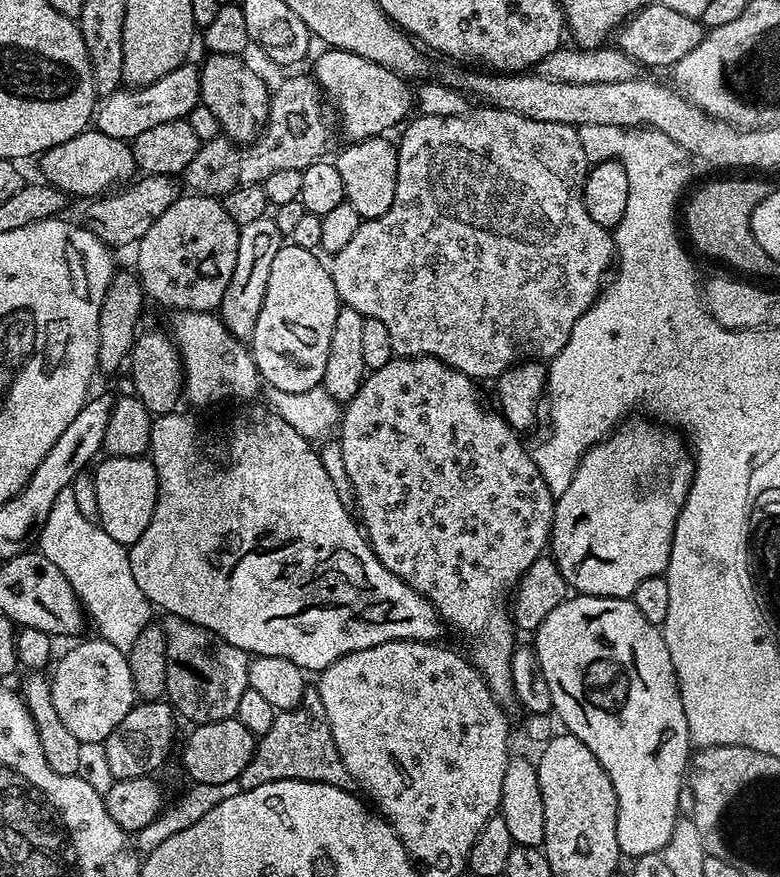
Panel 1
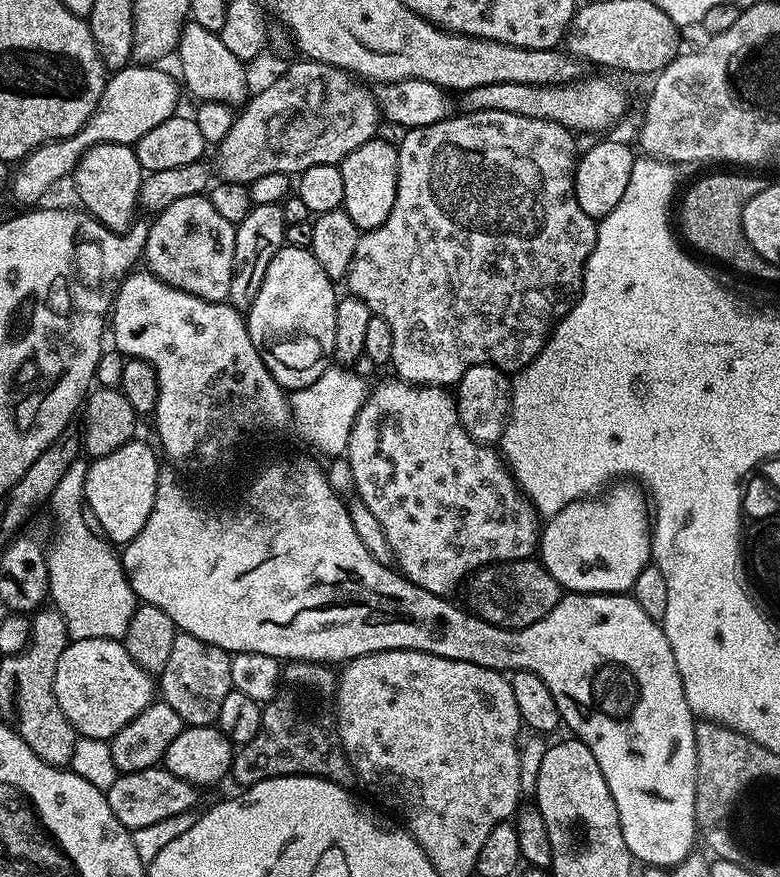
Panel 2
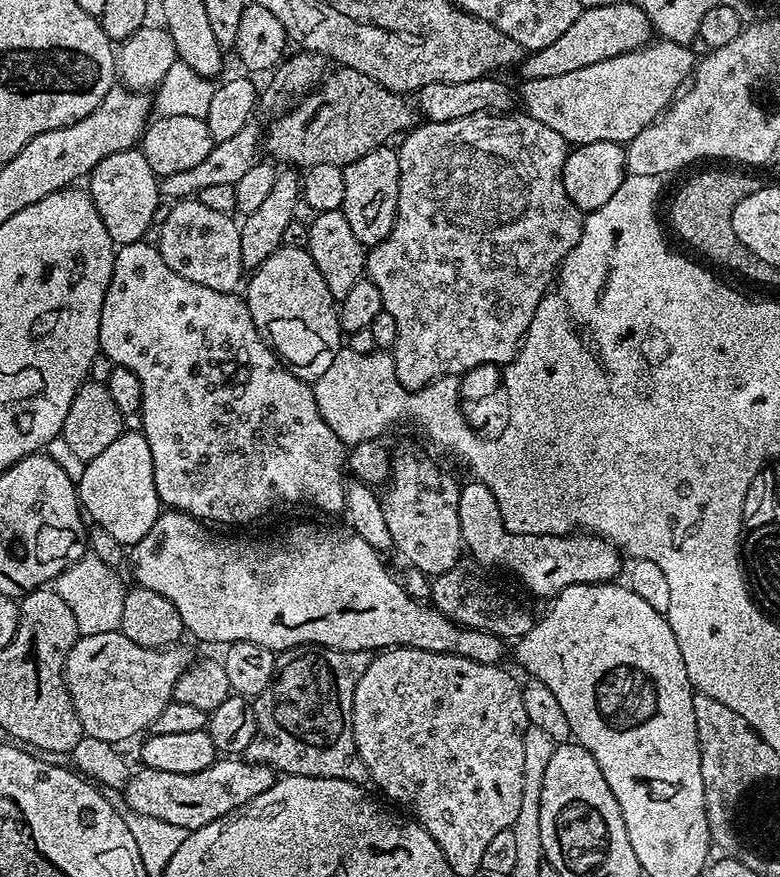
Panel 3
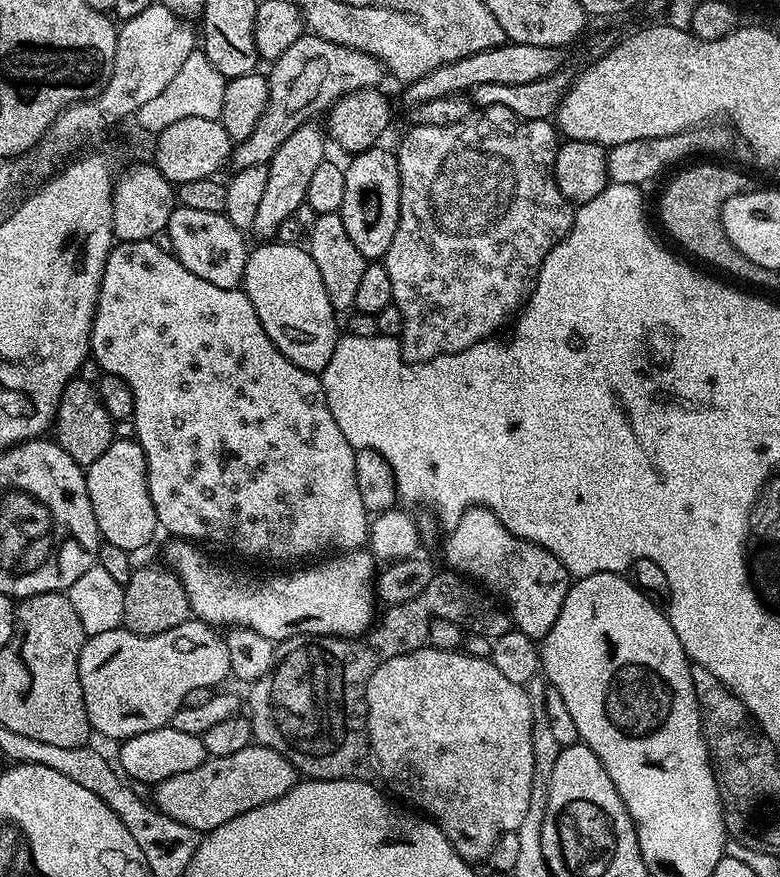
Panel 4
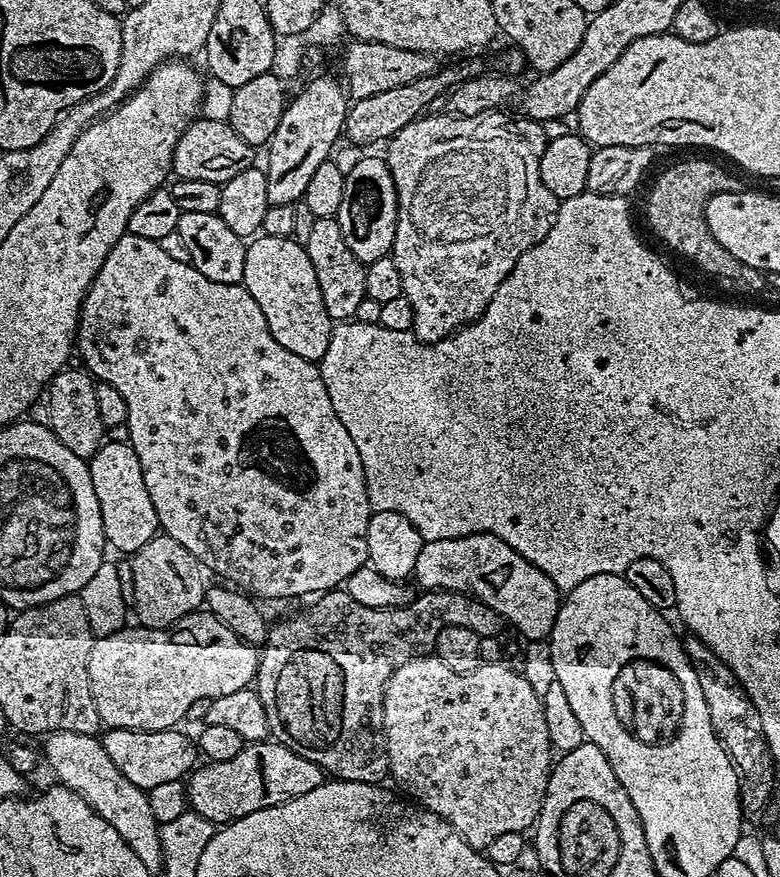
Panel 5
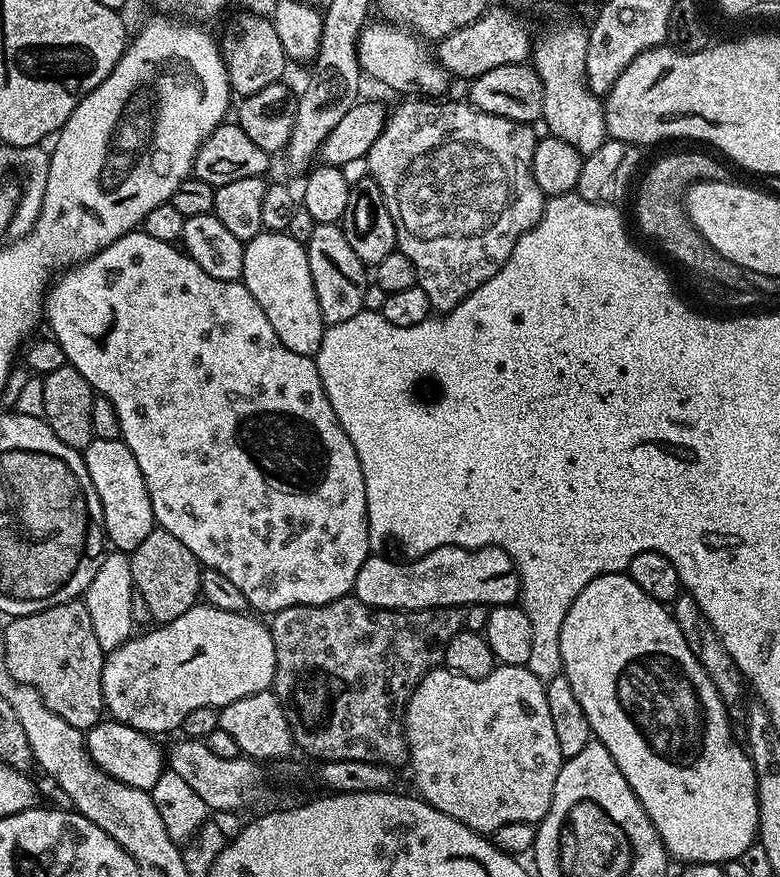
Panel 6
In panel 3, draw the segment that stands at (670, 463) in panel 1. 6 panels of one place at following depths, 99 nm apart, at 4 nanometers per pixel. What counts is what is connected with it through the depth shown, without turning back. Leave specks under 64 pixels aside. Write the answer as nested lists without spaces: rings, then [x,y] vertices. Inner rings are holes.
[[[471,482],[472,484],[464,484],[460,489],[460,497],[458,498],[458,522],[460,523],[460,538],[463,544],[463,547],[466,549],[467,555],[468,552],[477,560],[480,564],[485,564],[486,567],[492,568],[497,564],[500,568],[505,568],[508,572],[513,572],[530,591],[533,592],[536,596],[545,596],[545,598],[551,598],[556,595],[556,593],[561,592],[566,586],[574,586],[575,584],[607,584],[609,582],[615,581],[616,576],[621,575],[622,564],[620,568],[620,560],[622,561],[621,553],[618,551],[615,544],[608,543],[607,539],[602,536],[595,534],[569,534],[566,536],[517,536],[515,534],[509,535],[507,538],[508,544],[504,544],[504,536],[506,537],[506,529],[504,527],[504,521],[500,518],[500,512],[496,508],[496,499],[494,498],[491,491],[485,484],[479,482]]]

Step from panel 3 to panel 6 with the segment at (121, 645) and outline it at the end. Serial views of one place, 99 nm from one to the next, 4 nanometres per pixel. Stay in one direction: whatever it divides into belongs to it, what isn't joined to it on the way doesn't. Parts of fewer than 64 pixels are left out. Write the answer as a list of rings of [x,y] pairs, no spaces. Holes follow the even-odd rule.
[[[197,602],[186,614],[168,624],[151,627],[133,635],[122,646],[111,649],[104,657],[102,694],[107,715],[119,724],[139,732],[161,734],[181,727],[186,714],[201,706],[222,709],[238,698],[267,692],[276,677],[276,655],[271,627],[248,612],[231,612],[215,608],[207,602]]]

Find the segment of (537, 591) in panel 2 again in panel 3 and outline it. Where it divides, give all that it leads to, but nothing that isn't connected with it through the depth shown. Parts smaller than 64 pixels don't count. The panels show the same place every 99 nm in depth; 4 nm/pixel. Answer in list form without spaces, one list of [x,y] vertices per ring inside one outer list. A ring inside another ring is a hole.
[[[457,566],[438,574],[431,581],[431,603],[446,618],[462,628],[474,628],[499,636],[501,641],[515,642],[525,636],[535,626],[537,617],[524,604],[519,604],[512,596],[507,596],[496,584],[491,584],[484,576],[471,572],[465,566]]]

